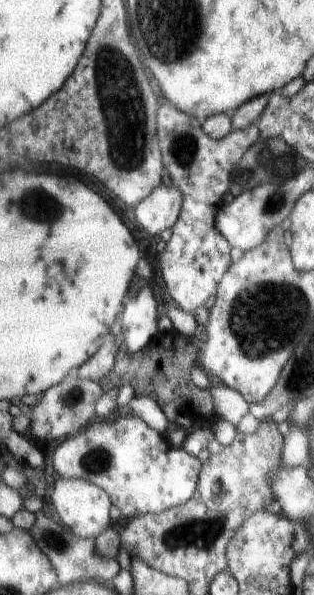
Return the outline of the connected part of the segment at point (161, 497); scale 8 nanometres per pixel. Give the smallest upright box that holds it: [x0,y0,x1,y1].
[52,414,200,517]

